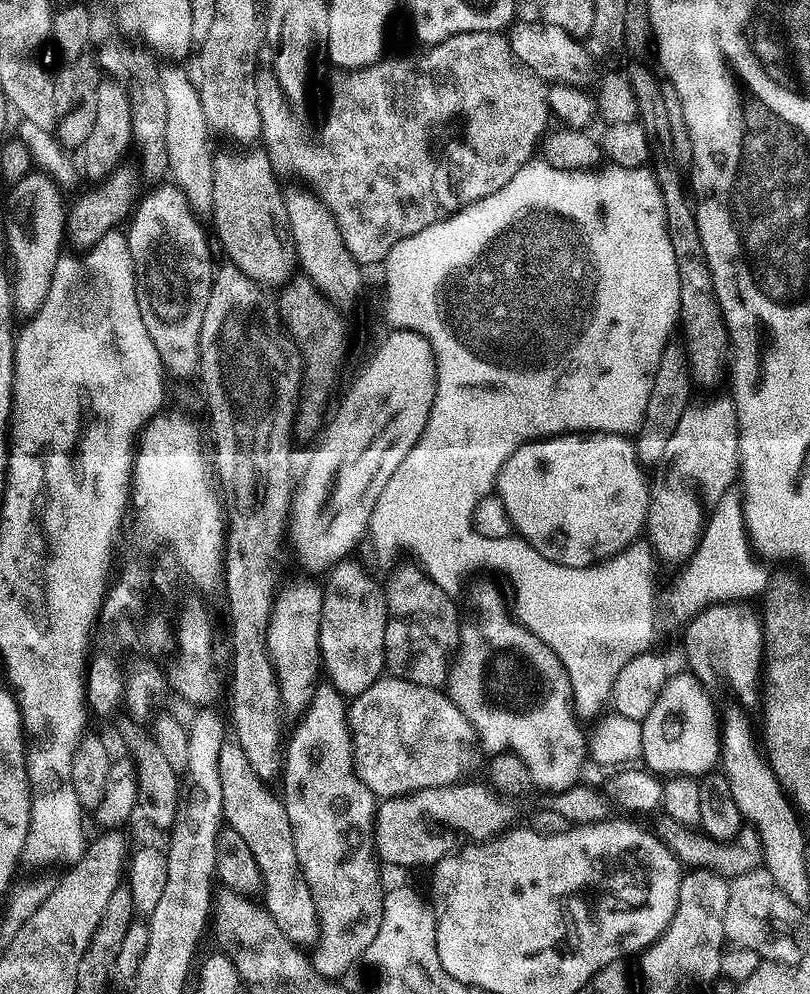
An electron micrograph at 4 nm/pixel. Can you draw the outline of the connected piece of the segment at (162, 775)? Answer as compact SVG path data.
M134 720L127 721L121 724L120 734L135 763L132 763L132 769L137 782L137 802L129 816L130 825L132 824L132 834L130 833L130 836L132 840L134 838L135 842L133 840L133 843L137 847L145 847L148 842L146 840L146 822L150 822L154 827L164 830L164 832L171 829L182 796L180 778L164 759L164 755L158 748L153 735L141 723Z

